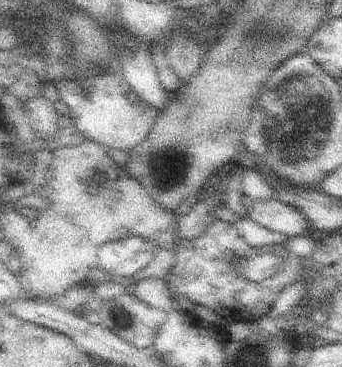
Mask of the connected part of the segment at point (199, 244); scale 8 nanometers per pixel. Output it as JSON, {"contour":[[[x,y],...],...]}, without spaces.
{"contour":[[[216,220],[195,241],[181,239],[175,254],[174,269],[164,281],[175,300],[179,296],[191,302],[211,308],[228,321],[256,321],[265,317],[285,287],[295,283],[299,277],[299,259],[290,253],[283,244],[272,244],[266,250],[280,256],[286,262],[283,273],[277,273],[261,282],[251,282],[243,278],[233,264],[236,250],[247,251],[248,244],[239,236],[236,228],[225,221]]]}

